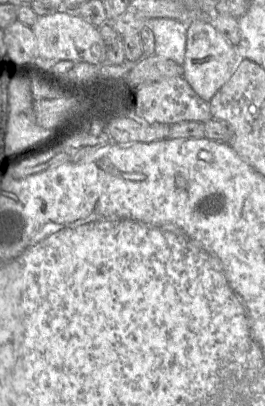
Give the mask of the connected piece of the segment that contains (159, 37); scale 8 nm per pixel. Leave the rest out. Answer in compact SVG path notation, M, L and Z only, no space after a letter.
M169 18L149 19L146 24L154 33L154 55L183 65L186 51L187 24Z

